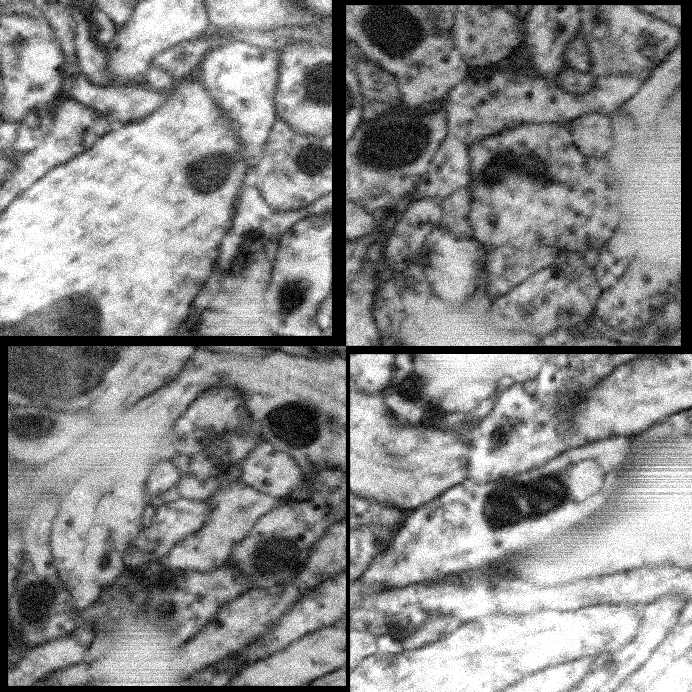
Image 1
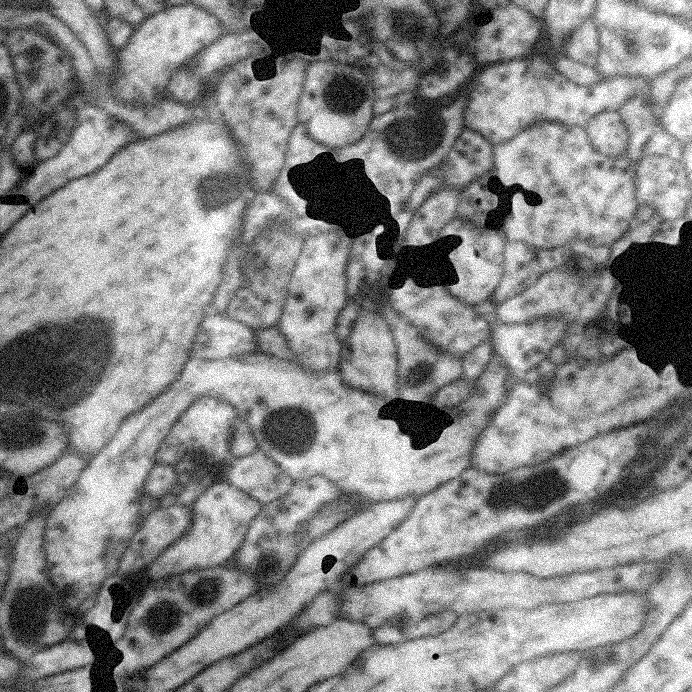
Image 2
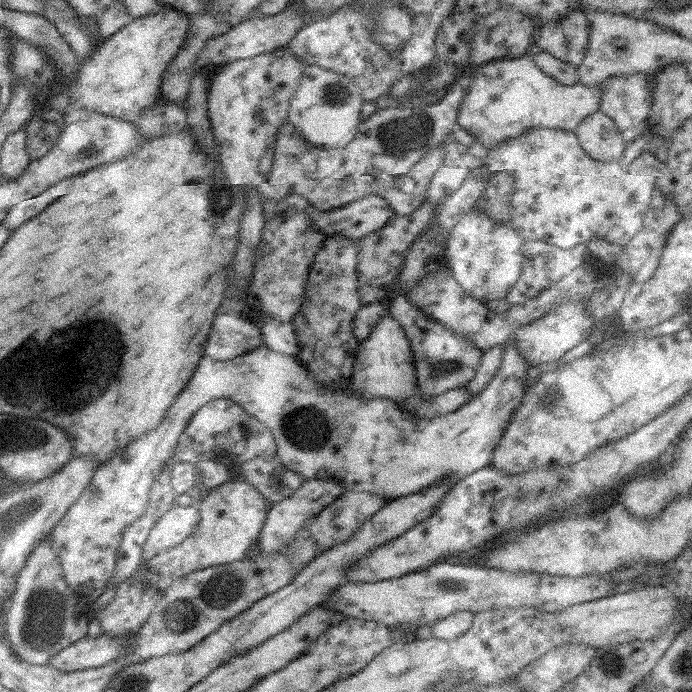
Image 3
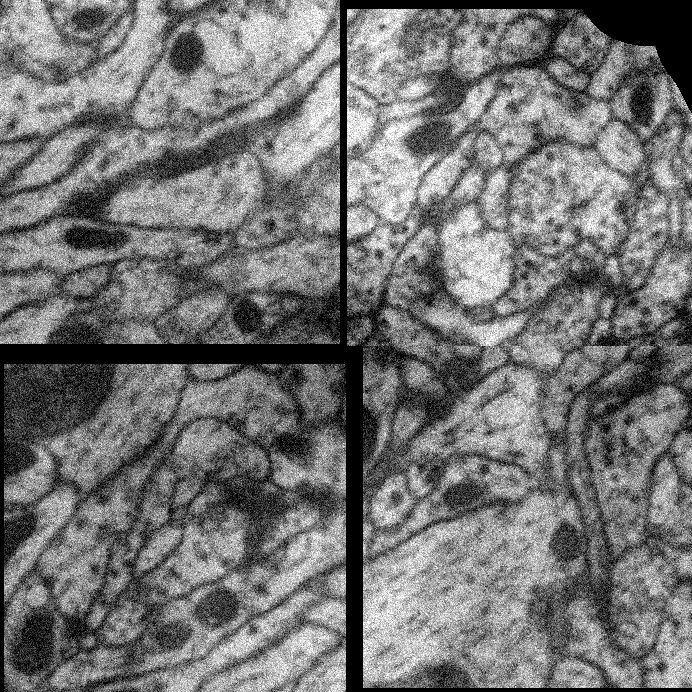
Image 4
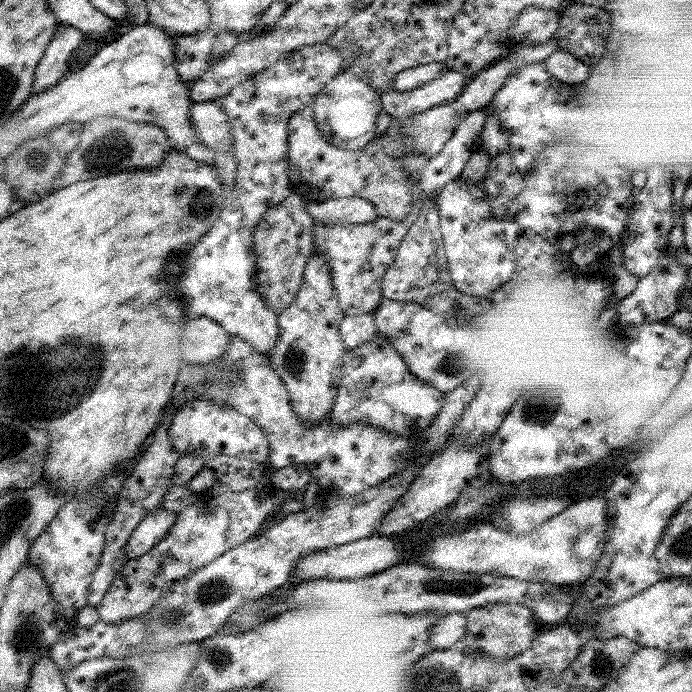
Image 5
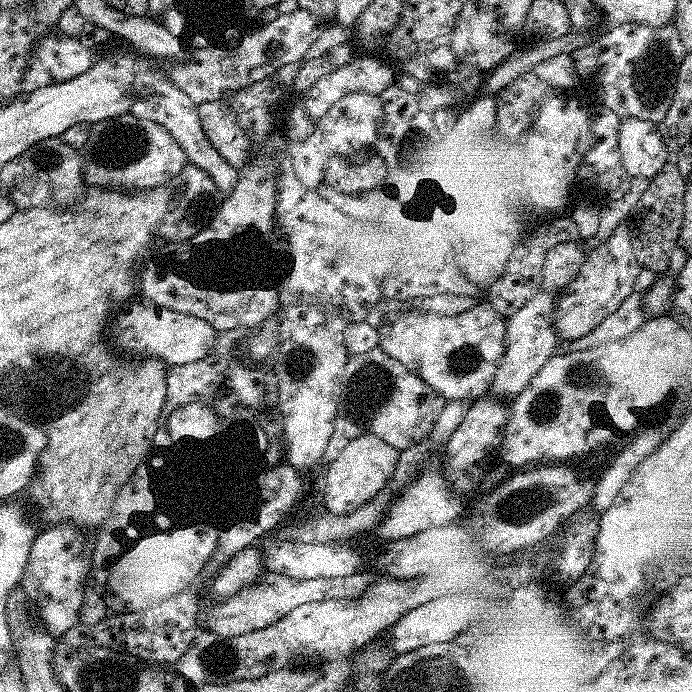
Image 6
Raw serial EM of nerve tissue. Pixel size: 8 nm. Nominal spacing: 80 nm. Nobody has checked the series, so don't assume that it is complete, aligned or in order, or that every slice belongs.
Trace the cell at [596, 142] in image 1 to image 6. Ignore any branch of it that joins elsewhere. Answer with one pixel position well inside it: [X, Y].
[642, 149]

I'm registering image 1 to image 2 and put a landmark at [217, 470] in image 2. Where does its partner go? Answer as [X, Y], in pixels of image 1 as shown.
[224, 464]

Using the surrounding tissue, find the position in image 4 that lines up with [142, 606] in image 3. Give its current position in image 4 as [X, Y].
[132, 625]

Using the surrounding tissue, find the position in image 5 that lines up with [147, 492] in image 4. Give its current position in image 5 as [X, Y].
[143, 474]

